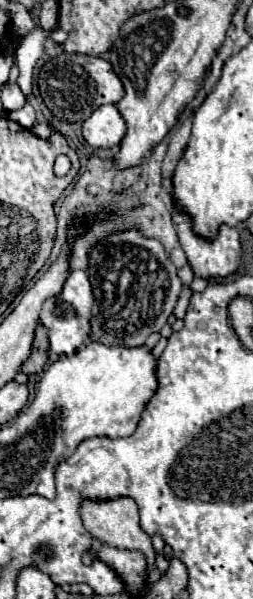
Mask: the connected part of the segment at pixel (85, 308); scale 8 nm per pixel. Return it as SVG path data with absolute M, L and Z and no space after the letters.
M71 271L71 275L65 281L63 291L57 297L51 297L45 301L41 311L41 323L49 327L49 341L51 351L65 357L73 355L89 337L91 331L91 307L95 303L95 295L91 289L89 275L85 271Z

